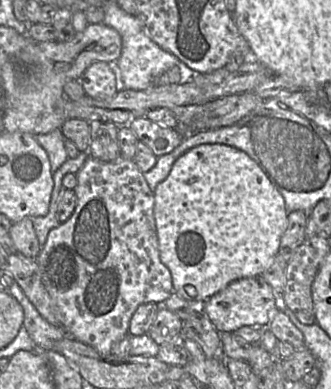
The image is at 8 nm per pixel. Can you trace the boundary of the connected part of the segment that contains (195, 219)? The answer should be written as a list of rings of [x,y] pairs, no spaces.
[[[202,144],[188,150],[175,161],[169,175],[156,187],[154,196],[154,219],[160,260],[171,273],[173,291],[188,301],[202,304],[235,280],[261,276],[279,253],[281,238],[288,226],[284,197],[261,167],[242,150],[225,144]]]

